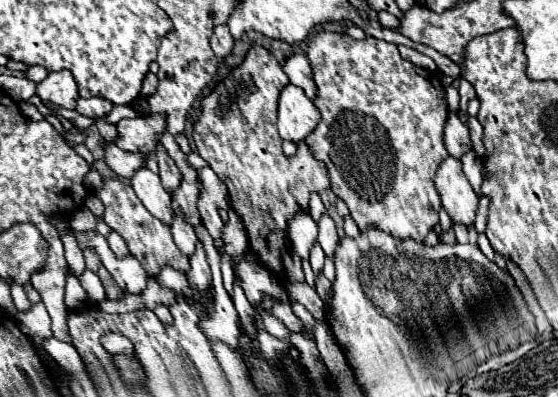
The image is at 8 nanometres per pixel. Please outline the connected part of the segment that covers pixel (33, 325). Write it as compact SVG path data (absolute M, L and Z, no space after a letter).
M37 302L29 312L19 314L19 322L21 322L21 331L35 342L37 348L43 348L43 340L53 336L51 318L43 302Z

